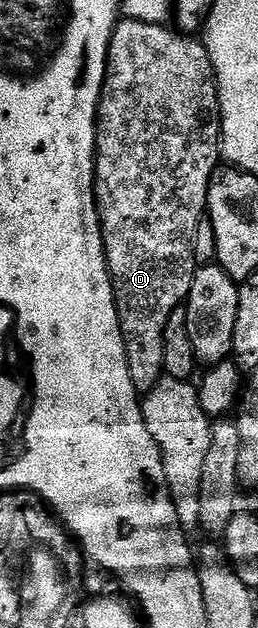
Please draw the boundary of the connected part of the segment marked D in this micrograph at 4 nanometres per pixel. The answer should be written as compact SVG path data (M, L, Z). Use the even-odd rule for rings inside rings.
M123 17L117 26L113 29L113 37L109 41L109 57L107 58L107 76L103 82L103 92L99 98L99 120L95 126L95 204L99 210L99 224L103 230L103 248L105 249L105 257L107 258L107 268L111 274L111 284L115 290L115 304L119 310L119 324L121 325L121 333L123 340L127 346L127 360L129 361L129 377L133 377L133 385L136 391L146 393L151 391L157 385L157 381L164 378L165 372L163 362L165 361L165 349L163 348L163 338L165 337L165 325L169 321L169 317L173 313L173 309L184 306L189 289L195 280L195 269L197 260L195 260L195 238L199 235L199 222L204 222L205 212L207 210L207 194L209 193L209 185L211 178L215 172L215 168L221 163L221 140L223 138L223 118L221 117L221 105L219 104L219 90L217 89L217 81L215 80L215 70L213 69L213 61L207 52L206 42L199 43L187 33L180 33L178 30L172 29L170 26L162 23L146 23L145 21L133 21L132 19Z

